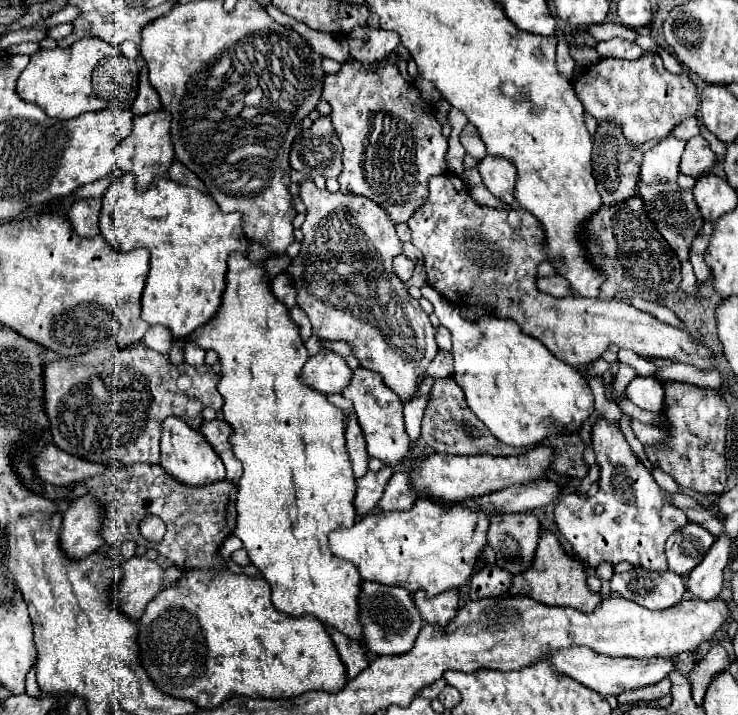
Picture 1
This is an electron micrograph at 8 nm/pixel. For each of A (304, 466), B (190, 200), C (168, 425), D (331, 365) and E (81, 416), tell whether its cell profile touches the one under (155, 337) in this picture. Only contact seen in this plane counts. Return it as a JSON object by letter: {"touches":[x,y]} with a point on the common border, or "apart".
{"A":{"touches":[171,346]},"B":{"touches":[165,327]},"C":"apart","D":"apart","E":{"touches":[151,350]}}

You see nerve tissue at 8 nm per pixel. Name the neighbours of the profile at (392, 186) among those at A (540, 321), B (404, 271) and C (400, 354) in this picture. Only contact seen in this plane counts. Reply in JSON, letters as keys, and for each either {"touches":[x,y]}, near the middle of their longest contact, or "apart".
{"A":{"touches":[427,194]},"B":"apart","C":{"touches":[372,200]}}

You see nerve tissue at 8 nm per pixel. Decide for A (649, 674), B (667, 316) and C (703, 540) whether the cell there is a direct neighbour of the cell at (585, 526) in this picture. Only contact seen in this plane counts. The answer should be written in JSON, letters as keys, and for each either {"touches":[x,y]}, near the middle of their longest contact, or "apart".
{"A":"apart","B":"apart","C":{"touches":[668,539]}}

